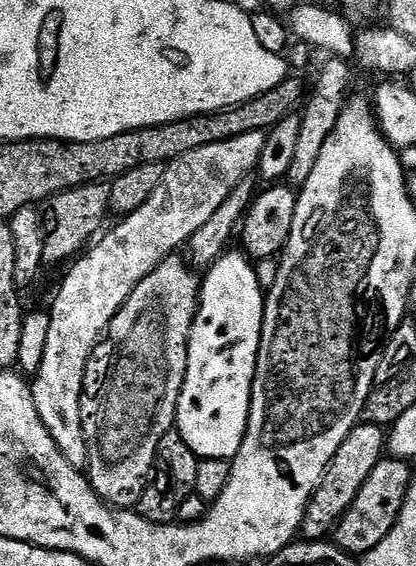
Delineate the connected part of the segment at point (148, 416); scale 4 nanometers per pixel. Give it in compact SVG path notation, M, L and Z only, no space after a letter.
M171 255L165 260L157 262L157 264L153 266L151 273L136 286L124 305L120 307L119 313L112 319L104 340L97 346L96 357L98 355L98 362L96 362L96 360L93 362L92 369L95 374L105 374L106 377L104 383L98 385L98 389L102 389L102 409L98 409L98 413L102 413L102 417L98 417L98 429L94 429L94 445L96 449L94 452L91 452L90 455L88 476L90 478L90 486L95 489L98 496L108 505L113 505L127 511L133 510L135 506L137 506L138 501L142 498L142 493L146 490L148 478L152 473L151 466L153 466L156 461L156 446L158 442L162 440L165 433L171 432L172 426L176 421L178 396L182 394L182 385L186 381L190 328L194 326L194 314L198 311L199 300L200 277L197 277L197 275L186 266L185 263L178 258L178 255Z

